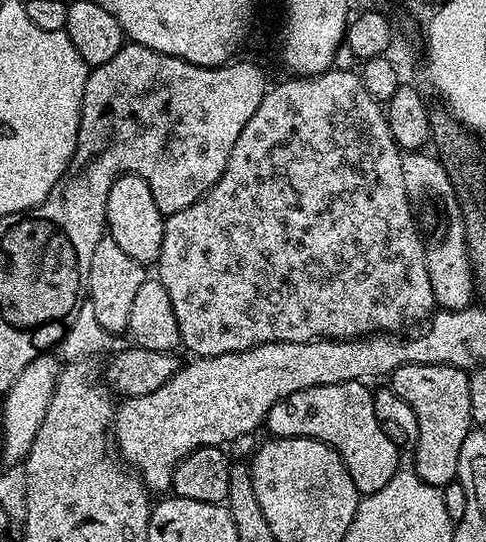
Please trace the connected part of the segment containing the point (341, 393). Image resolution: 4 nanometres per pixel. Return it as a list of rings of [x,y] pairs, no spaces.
[[[358,380],[356,382],[340,382],[339,384],[323,384],[322,386],[316,386],[315,388],[303,388],[299,392],[291,392],[291,396],[287,396],[283,400],[279,400],[269,410],[269,415],[265,418],[263,426],[264,429],[269,429],[268,432],[275,438],[314,438],[320,442],[326,442],[331,449],[338,454],[343,460],[343,464],[347,468],[347,472],[351,472],[351,480],[355,480],[355,488],[358,494],[364,496],[371,492],[379,492],[379,488],[383,488],[387,485],[387,480],[391,480],[391,476],[395,476],[399,469],[399,463],[397,463],[397,457],[399,457],[399,451],[395,444],[391,444],[391,440],[387,436],[387,432],[383,432],[383,428],[379,424],[379,420],[375,420],[375,404],[373,403],[373,390],[370,389],[364,381]]]

